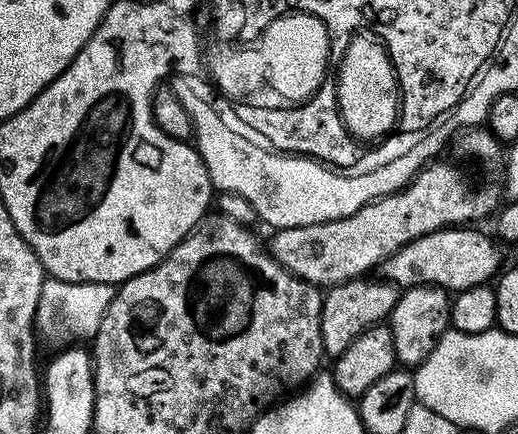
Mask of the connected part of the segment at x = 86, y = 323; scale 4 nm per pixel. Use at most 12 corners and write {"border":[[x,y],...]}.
{"border":[[43,280],[41,344],[93,339],[112,303],[108,283]]}

